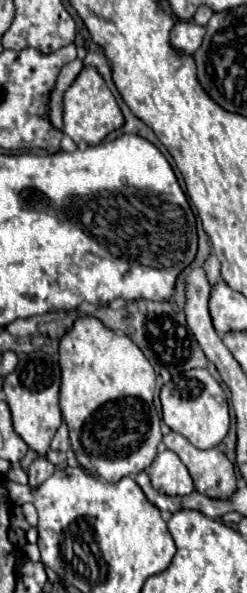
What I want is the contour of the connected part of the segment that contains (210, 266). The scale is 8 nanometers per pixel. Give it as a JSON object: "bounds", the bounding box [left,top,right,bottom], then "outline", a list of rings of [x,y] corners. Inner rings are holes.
{"bounds":[204,252,220,284],"outline":[[[210,252],[210,256],[206,258],[204,270],[206,270],[206,274],[208,274],[210,284],[216,284],[216,282],[220,280],[220,262],[218,262],[218,258],[216,258],[214,252]]]}

